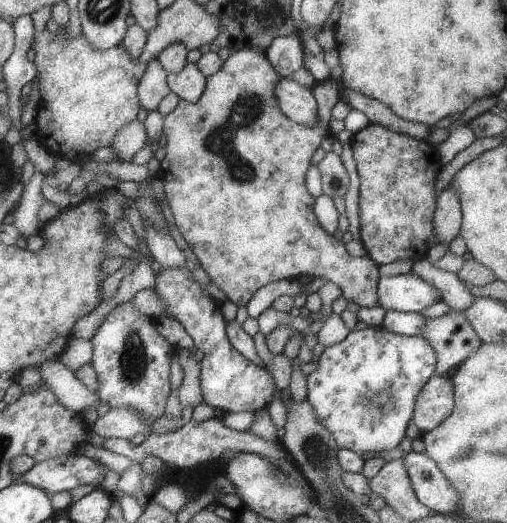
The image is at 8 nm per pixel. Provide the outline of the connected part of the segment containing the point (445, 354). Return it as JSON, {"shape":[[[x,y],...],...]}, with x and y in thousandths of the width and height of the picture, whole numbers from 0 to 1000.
{"shape":[[[888,591],[866,608],[848,608],[834,623],[832,646],[852,658],[862,677],[860,717],[890,721],[953,658],[913,604],[913,595]]]}

